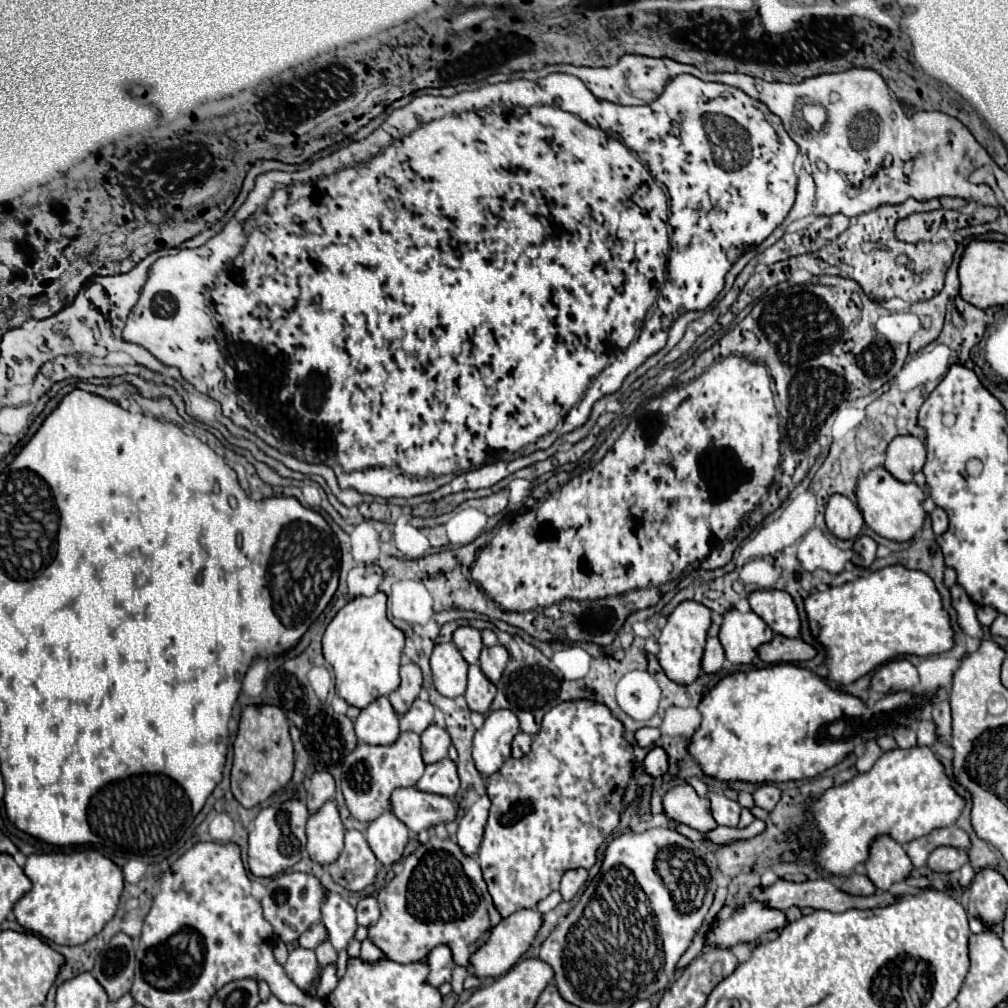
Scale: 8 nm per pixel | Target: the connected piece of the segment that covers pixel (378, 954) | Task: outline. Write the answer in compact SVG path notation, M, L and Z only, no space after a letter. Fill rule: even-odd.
M365 939L363 943L361 943L361 961L365 961L365 963L377 963L377 961L381 961L381 959L385 959L385 953L373 943L373 941L369 941L369 939Z

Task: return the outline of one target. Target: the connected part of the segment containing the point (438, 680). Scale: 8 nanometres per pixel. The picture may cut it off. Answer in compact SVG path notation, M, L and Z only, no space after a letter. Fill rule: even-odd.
M439 643L431 655L431 671L435 689L443 697L459 697L467 685L467 661L461 657L455 643Z

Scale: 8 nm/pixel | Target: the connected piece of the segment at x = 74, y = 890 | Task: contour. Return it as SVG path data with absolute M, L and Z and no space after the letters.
M93 849L29 855L23 871L31 879L33 889L15 903L13 913L21 927L43 939L57 945L81 945L95 937L115 915L123 891L121 869Z

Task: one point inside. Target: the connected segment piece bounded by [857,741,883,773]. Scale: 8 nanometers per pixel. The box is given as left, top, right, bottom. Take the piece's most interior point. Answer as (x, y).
(872, 751)

